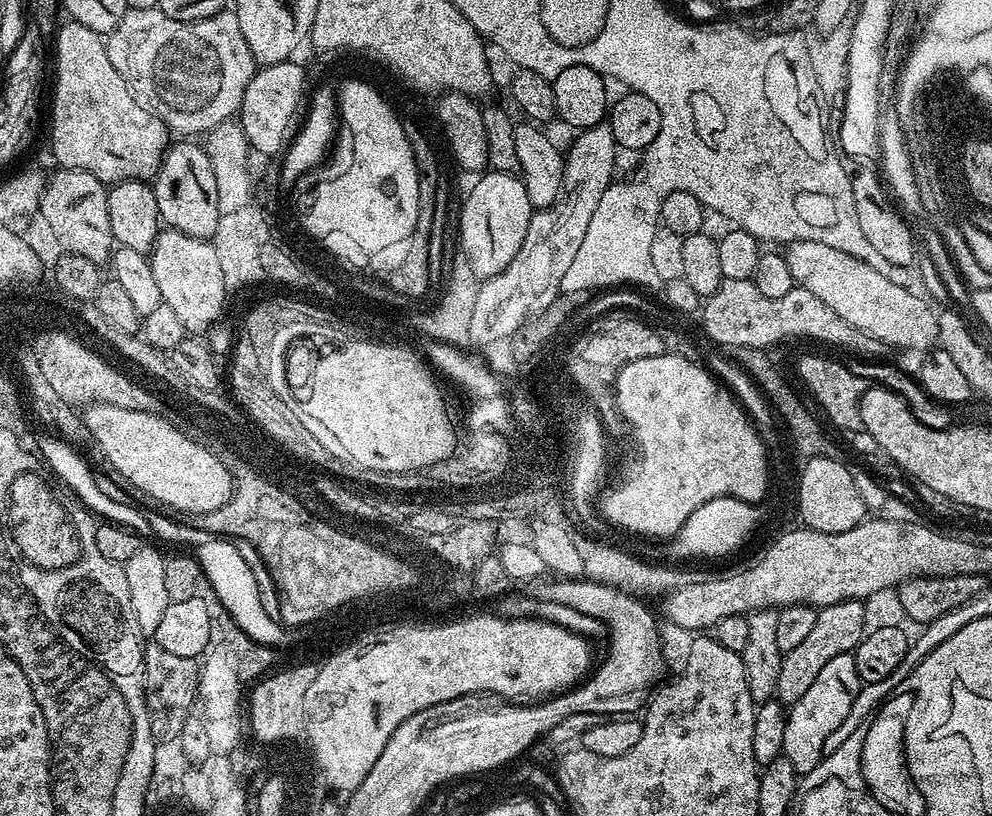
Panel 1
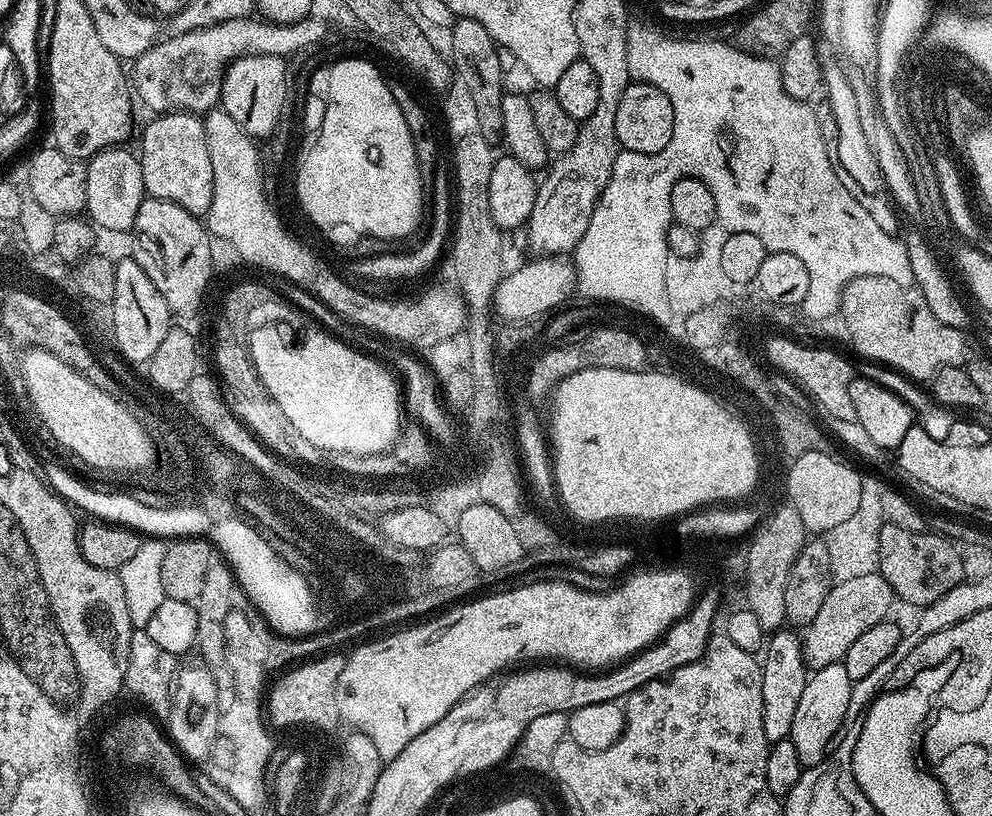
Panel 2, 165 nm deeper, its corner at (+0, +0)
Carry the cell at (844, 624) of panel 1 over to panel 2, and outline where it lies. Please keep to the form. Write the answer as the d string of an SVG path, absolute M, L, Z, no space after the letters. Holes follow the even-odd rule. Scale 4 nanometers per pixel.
M876 570L849 581L835 581L814 622L803 629L804 663L812 670L841 663L846 650L850 650L862 630L870 630L870 626L878 626L886 620L893 599L890 582L886 582L886 578L882 578Z

